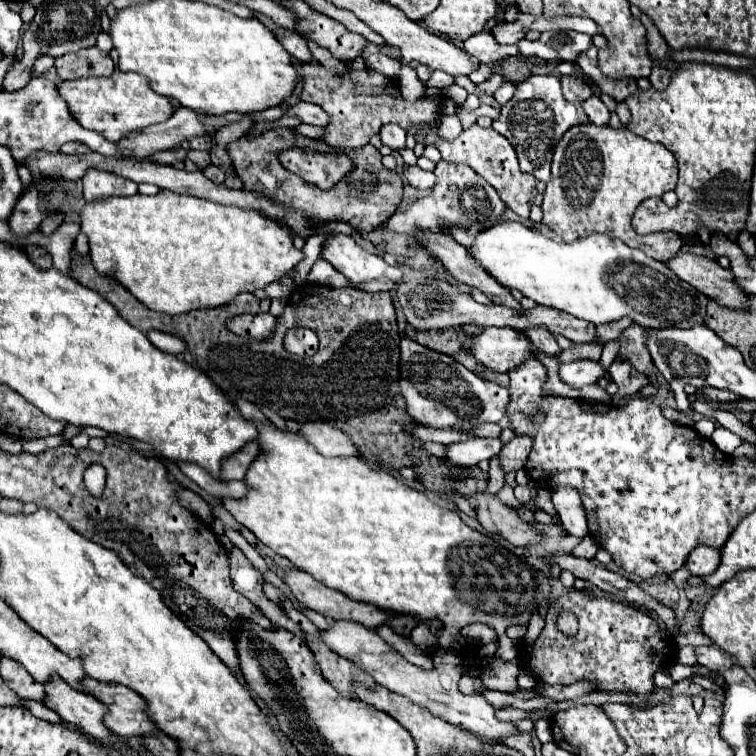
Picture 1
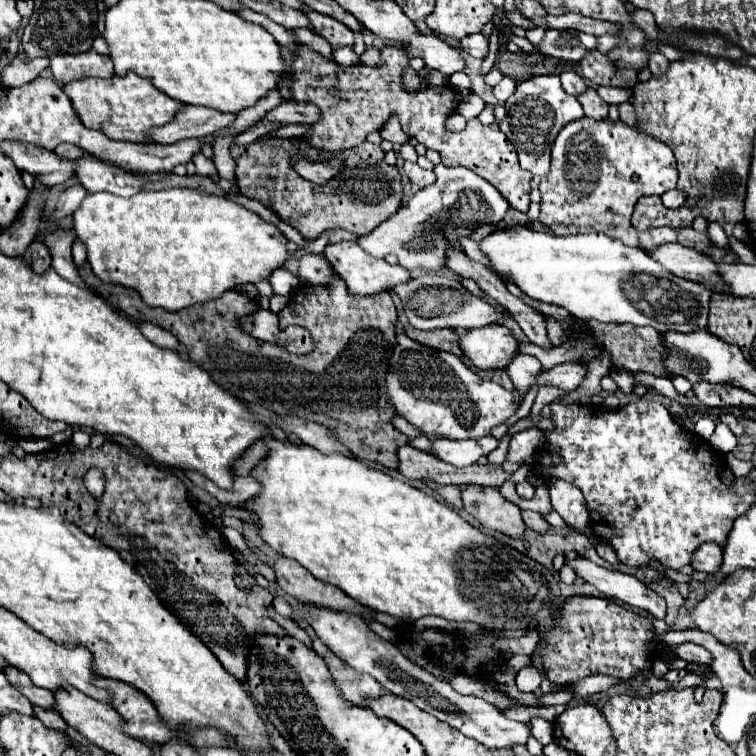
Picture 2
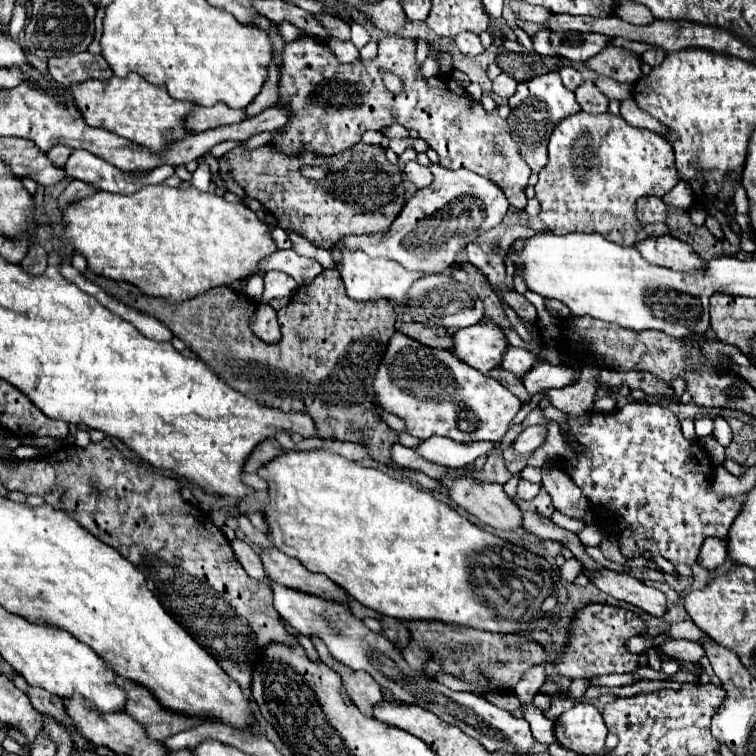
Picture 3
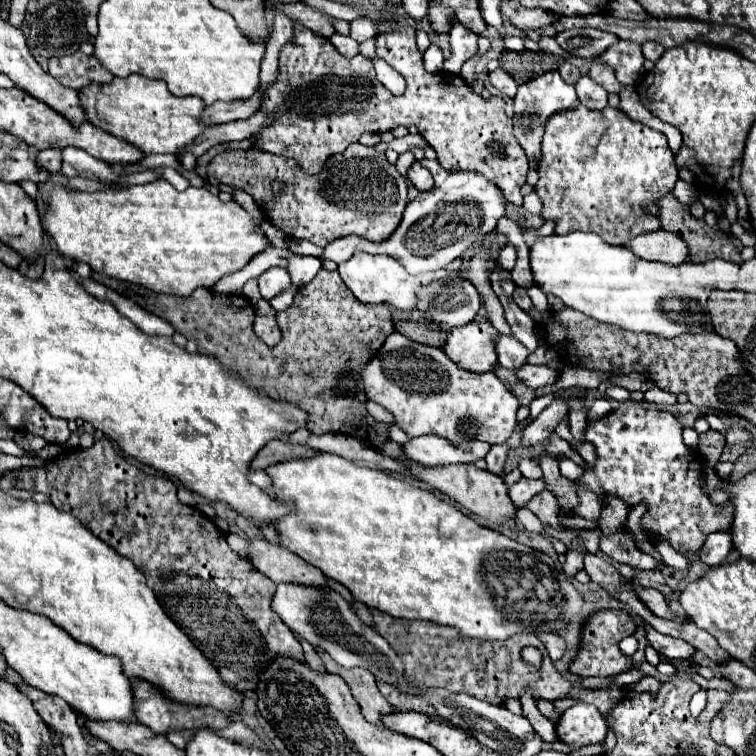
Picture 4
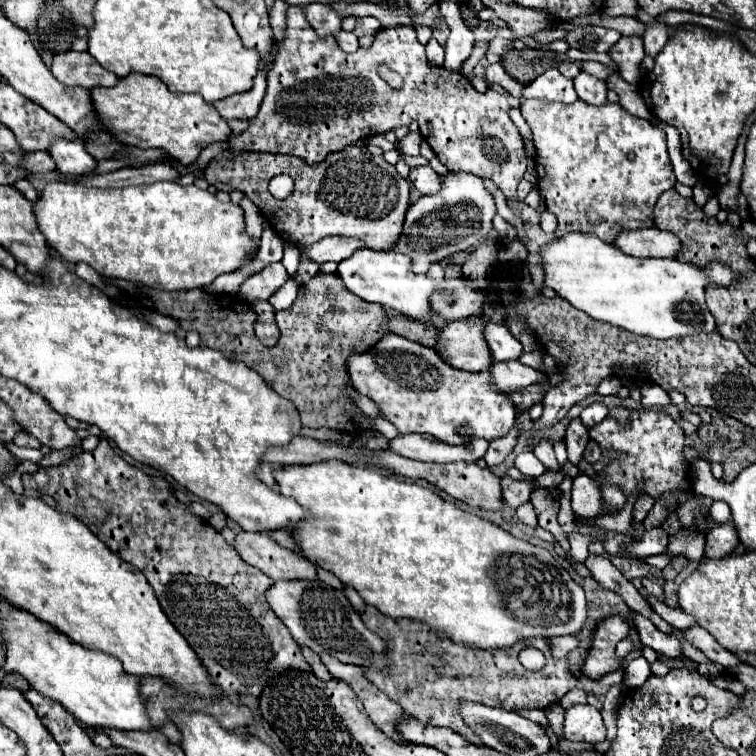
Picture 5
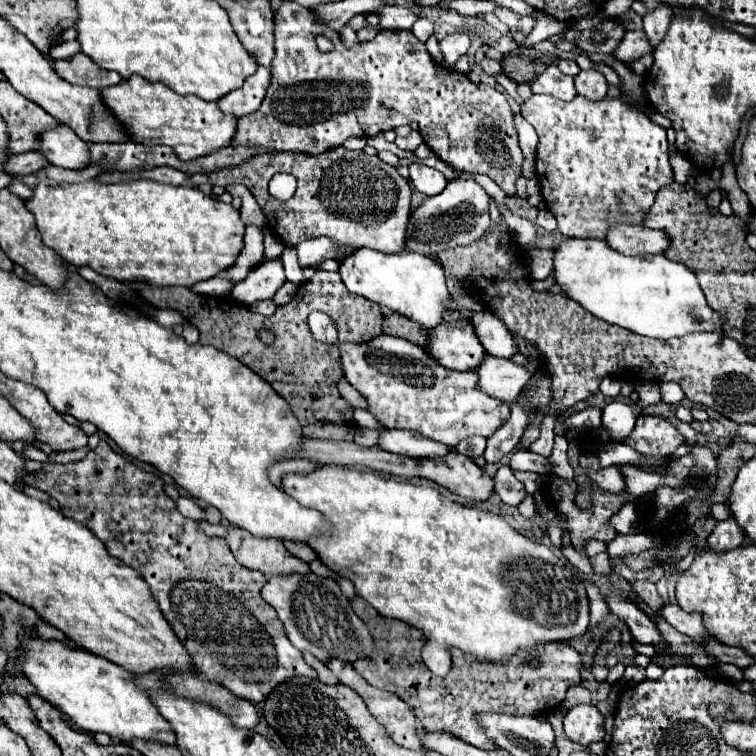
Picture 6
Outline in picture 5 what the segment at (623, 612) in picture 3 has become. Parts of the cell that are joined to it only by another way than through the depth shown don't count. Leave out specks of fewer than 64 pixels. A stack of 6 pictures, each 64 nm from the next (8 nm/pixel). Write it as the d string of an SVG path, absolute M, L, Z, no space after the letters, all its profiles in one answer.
M612 616L598 624L598 628L594 632L592 650L582 668L582 672L586 676L600 680L602 676L606 676L608 672L612 672L620 666L620 660L616 658L614 650L616 650L616 644L628 636L628 628L630 626L622 616Z

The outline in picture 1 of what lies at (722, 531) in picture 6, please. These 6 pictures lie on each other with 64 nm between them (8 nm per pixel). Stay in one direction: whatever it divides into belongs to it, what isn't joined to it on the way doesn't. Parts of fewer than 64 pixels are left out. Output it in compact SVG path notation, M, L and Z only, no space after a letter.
M698 546L696 550L690 552L688 560L686 560L686 568L694 574L694 576L706 576L712 574L720 564L720 550L712 548L712 546Z

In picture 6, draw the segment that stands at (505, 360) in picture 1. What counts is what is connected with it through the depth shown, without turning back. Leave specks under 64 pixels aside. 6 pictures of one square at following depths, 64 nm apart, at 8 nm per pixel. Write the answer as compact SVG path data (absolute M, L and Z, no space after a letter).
M458 322L458 326L452 326L452 328L444 326L444 324L430 328L426 350L440 366L444 366L448 370L474 370L486 356L486 350L480 344L480 340L476 338L470 322Z

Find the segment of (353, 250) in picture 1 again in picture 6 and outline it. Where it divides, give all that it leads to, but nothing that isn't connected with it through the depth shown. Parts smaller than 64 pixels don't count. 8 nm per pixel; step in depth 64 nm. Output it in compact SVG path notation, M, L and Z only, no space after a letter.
M360 248L340 262L340 276L350 292L364 296L392 312L398 312L424 328L438 326L442 318L452 312L452 308L448 308L450 292L446 288L442 268L430 256L420 256L418 252L384 254Z

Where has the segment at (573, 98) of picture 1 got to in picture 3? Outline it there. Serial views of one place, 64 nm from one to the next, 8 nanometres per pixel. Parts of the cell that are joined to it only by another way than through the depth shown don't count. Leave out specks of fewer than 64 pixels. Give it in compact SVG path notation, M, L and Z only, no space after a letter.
M574 66L560 68L560 78L562 78L564 86L570 88L570 90L576 90L580 86L580 82L582 82L582 74Z

